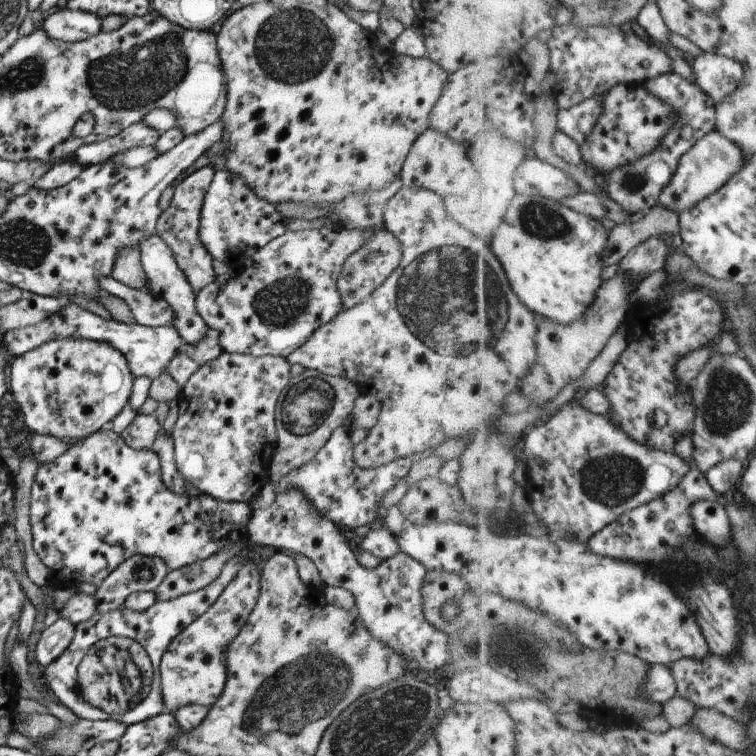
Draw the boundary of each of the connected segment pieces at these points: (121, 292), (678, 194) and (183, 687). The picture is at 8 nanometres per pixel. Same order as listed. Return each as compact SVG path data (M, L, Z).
M114 277L100 278L98 286L110 294L122 298L128 304L139 325L161 327L172 325L174 322L174 312L170 305L150 291L134 290L130 286L120 284Z
M718 130L711 132L708 136L701 138L688 154L685 154L674 180L665 188L660 204L678 214L692 210L694 206L704 202L708 196L720 192L730 180L734 180L734 176L738 176L742 168L746 168L748 161L746 152L734 140L730 140Z
M248 558L236 578L226 586L218 600L168 645L161 658L160 690L165 712L173 713L189 704L211 707L226 684L226 650L248 621L260 596L260 574L263 558Z

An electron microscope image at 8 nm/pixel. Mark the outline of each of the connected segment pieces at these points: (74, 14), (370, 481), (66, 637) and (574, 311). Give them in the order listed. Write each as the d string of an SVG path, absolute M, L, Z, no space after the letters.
M67 7L50 15L43 22L42 30L52 38L52 40L62 39L64 42L83 41L101 31L102 19L96 18L96 14L90 12L74 11Z
M342 426L336 428L314 460L298 470L290 470L288 476L282 476L282 480L274 485L274 492L278 495L292 488L300 490L304 498L312 502L316 512L320 512L346 532L351 532L358 526L370 524L380 516L380 499L410 472L415 459L402 458L376 468L360 468L354 460L354 445L350 440L350 433Z
M58 618L49 628L44 629L37 644L36 658L43 668L48 668L72 642L76 627L70 620Z
M518 193L511 206L506 222L502 224L502 232L494 238L494 252L498 252L498 258L506 264L514 290L539 317L547 317L566 326L578 322L596 302L597 291L605 282L604 252L609 244L608 228L598 219L546 197L531 198Z

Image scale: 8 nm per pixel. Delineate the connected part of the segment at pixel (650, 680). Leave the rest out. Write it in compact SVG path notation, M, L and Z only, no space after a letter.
M652 665L646 676L645 694L652 702L664 704L679 695L679 686L669 665Z

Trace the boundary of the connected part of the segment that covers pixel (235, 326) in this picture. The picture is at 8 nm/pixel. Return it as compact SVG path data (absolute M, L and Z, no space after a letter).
M308 226L302 230L286 231L260 248L251 259L235 264L230 274L217 276L214 282L202 288L195 295L196 312L209 328L219 332L223 351L255 357L287 357L293 350L300 348L320 325L330 322L343 309L337 278L341 275L346 258L362 248L370 236L370 230L360 228L332 230Z

